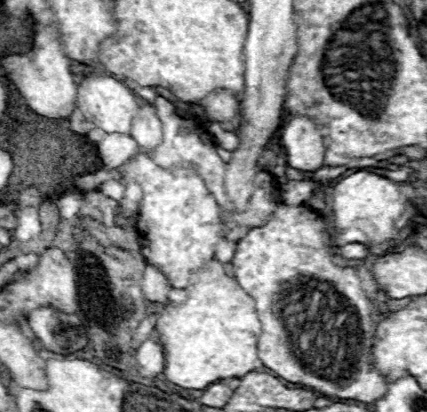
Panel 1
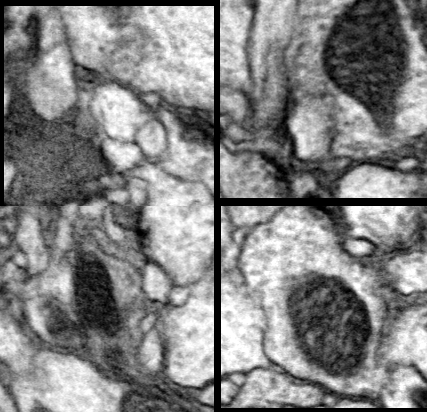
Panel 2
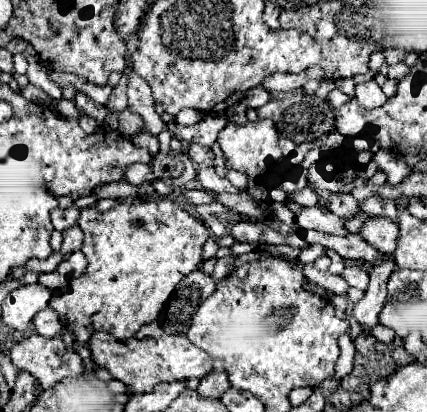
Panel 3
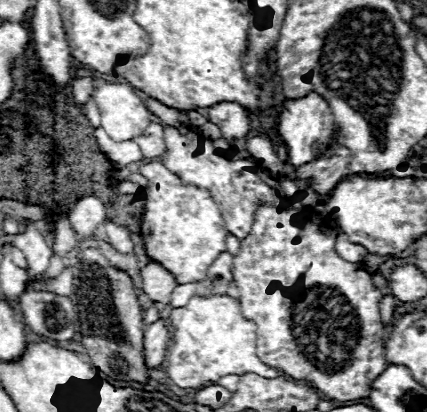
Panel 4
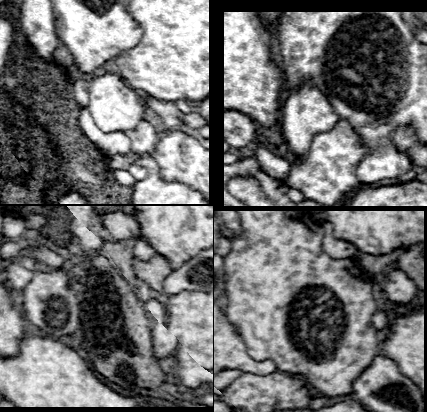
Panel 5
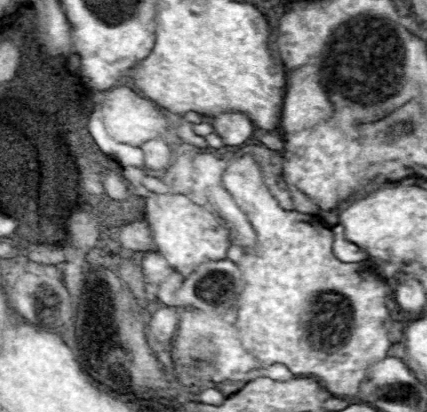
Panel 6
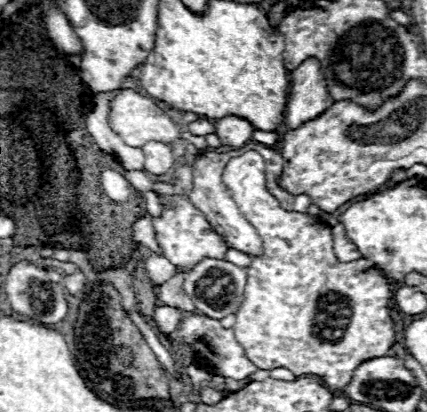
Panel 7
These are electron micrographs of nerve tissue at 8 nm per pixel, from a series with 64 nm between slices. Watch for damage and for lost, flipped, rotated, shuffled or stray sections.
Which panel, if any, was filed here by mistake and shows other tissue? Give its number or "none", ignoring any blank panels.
3

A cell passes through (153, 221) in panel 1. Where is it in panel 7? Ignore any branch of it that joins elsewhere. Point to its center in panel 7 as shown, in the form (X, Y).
(187, 238)

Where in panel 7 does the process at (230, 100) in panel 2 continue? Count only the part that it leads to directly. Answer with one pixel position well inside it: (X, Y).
(233, 131)

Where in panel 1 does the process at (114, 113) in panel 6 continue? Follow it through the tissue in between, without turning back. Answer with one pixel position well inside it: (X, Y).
(106, 102)

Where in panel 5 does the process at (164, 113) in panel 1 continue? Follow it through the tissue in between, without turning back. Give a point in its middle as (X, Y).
(182, 158)

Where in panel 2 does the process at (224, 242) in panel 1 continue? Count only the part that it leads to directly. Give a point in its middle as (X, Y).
(230, 255)

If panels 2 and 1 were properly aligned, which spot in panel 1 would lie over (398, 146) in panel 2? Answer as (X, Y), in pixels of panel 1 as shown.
(392, 155)

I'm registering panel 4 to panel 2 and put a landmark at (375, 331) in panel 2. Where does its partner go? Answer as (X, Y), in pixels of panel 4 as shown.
(368, 335)

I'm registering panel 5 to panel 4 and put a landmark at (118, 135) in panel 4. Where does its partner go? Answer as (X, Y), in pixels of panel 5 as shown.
(106, 124)

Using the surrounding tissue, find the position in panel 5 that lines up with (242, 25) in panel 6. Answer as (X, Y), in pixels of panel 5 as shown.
(245, 29)

